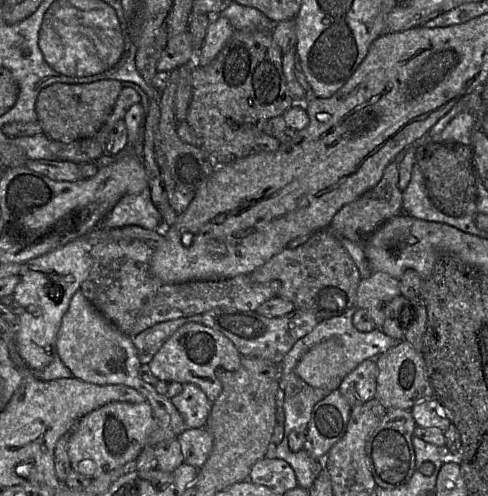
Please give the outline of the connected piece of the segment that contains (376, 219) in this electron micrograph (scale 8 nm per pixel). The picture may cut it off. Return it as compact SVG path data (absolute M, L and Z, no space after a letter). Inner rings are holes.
M394 162L389 163L380 181L373 188L363 193L354 201L345 204L337 211L327 229L339 239L347 238L363 241L366 236L371 234L382 223L403 213L402 191L398 187L398 182L398 165Z

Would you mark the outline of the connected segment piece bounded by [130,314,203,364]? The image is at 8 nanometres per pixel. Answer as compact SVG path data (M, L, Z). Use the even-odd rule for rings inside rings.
M203 314L159 322L135 336L130 336L141 364L148 364L165 341L182 325L188 322L202 323Z

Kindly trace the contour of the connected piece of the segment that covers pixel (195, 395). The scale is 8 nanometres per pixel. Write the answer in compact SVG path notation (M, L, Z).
M184 383L182 385L181 393L170 400L181 413L187 429L205 427L213 402L196 384Z

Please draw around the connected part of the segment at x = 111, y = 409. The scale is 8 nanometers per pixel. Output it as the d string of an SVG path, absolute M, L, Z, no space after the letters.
M112 401L81 417L67 437L70 465L90 479L135 461L154 429L154 417L148 401L131 403Z

